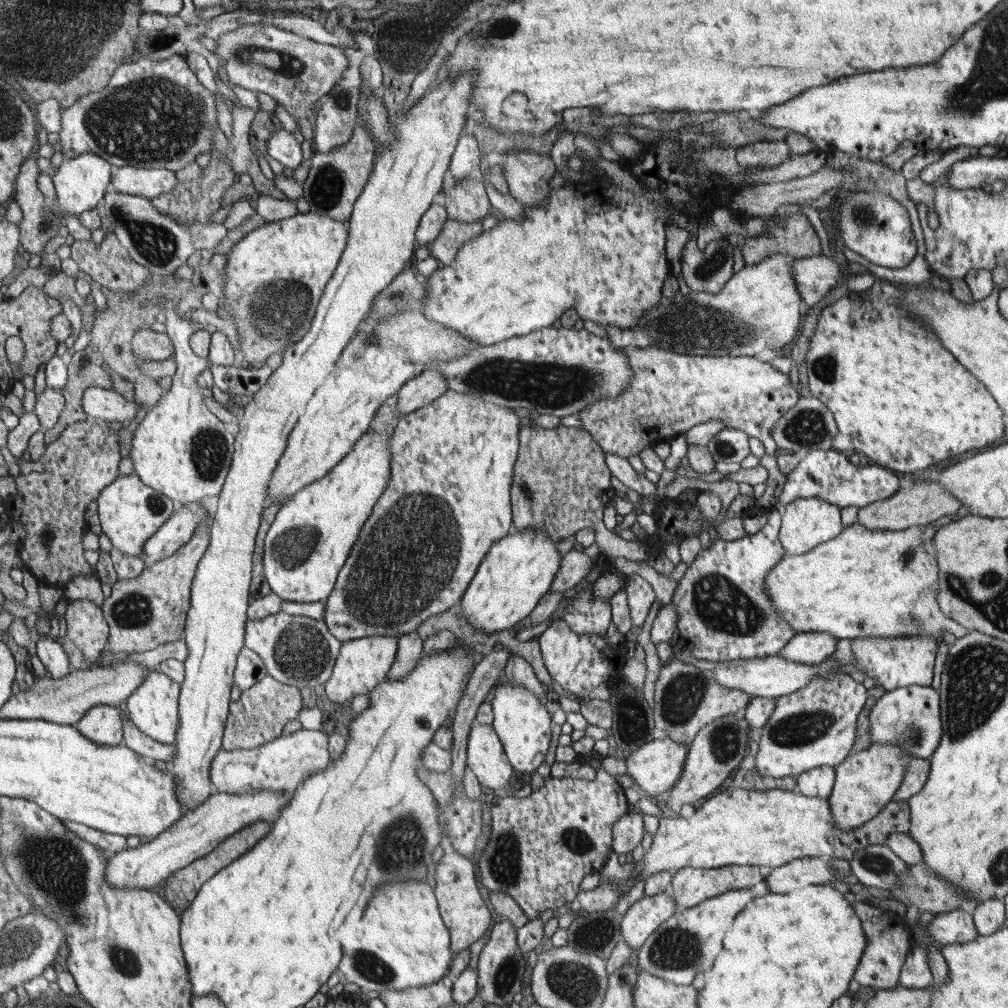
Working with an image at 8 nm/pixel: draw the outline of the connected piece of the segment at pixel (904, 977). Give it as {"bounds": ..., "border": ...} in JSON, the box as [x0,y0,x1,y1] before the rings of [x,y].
{"bounds":[898,946,933,989],"border":[[[927,946],[912,947],[907,954],[898,979],[898,985],[904,988],[924,989],[933,982],[927,964]]]}

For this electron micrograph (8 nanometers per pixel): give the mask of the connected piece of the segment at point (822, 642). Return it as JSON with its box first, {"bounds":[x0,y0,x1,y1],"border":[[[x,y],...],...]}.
{"bounds":[778,632,837,664],"border":[[[830,632],[796,633],[786,647],[778,651],[778,657],[798,664],[820,664],[835,651],[837,641]]]}

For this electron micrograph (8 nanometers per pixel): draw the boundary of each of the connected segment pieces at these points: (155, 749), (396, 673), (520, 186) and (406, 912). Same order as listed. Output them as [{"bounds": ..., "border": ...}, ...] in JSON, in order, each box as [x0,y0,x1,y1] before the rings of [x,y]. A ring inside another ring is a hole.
[{"bounds":[120,707,176,762],"border":[[[120,707],[120,715],[123,718],[123,742],[122,744],[135,750],[150,760],[164,760],[171,762],[172,756],[176,754],[176,745],[167,745],[162,742],[156,742],[156,739],[149,738],[142,731],[134,726],[125,707]]]},{"bounds":[384,630,423,680],"border":[[[417,630],[410,634],[404,634],[398,639],[398,643],[399,650],[395,664],[392,665],[384,680],[402,680],[404,676],[408,676],[412,672],[412,668],[416,668],[418,660],[422,658],[423,640]]]},{"bounds":[502,150,556,206],"border":[[[508,150],[506,163],[502,165],[504,177],[509,186],[509,193],[523,206],[542,206],[550,196],[550,180],[556,172],[556,164],[550,154],[536,154],[528,150]]]},{"bounds":[340,881,455,992],"border":[[[426,881],[390,882],[376,888],[364,918],[360,920],[360,936],[356,948],[344,948],[344,962],[340,962],[340,975],[344,983],[358,984],[362,990],[383,992],[388,989],[402,990],[408,987],[431,985],[447,976],[455,954],[451,950],[451,934],[439,912],[438,896]]]}]

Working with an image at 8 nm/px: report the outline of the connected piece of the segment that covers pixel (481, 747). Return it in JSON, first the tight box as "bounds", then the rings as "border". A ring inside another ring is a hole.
{"bounds":[467,721,516,794],"border":[[[472,721],[468,736],[467,766],[474,772],[481,786],[492,788],[499,794],[509,792],[510,780],[516,770],[512,768],[492,725]]]}

